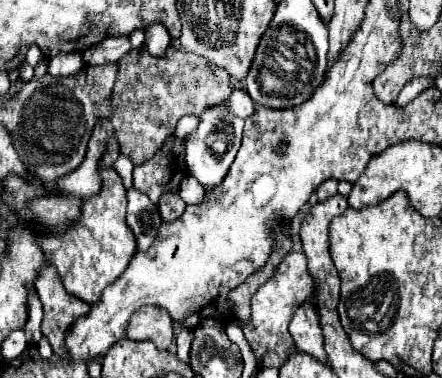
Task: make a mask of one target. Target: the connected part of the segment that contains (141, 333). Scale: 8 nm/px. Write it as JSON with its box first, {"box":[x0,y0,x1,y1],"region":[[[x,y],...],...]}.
{"box":[126,307,174,351],"region":[[[140,307],[130,319],[126,335],[134,341],[152,341],[160,351],[168,351],[174,341],[174,323],[160,307]]]}

